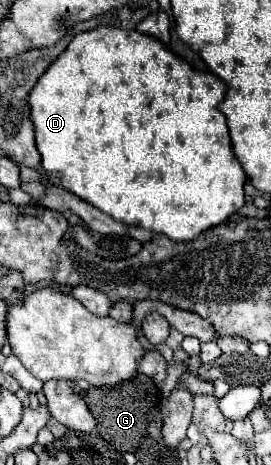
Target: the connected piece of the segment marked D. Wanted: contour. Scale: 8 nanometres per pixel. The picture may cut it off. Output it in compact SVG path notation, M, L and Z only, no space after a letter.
M97 27L85 33L79 33L73 37L67 49L57 57L57 61L51 63L51 67L39 77L37 85L33 87L29 95L37 149L41 153L41 165L51 175L59 175L61 185L65 185L65 189L69 189L71 193L77 193L77 197L81 197L83 201L89 201L91 205L111 215L113 219L125 225L135 225L135 227L143 227L155 233L163 233L173 241L191 241L193 237L201 235L205 229L225 223L245 203L243 185L247 181L247 175L233 153L227 119L217 107L225 99L225 93L227 93L227 85L217 75L195 71L187 61L183 61L181 57L165 49L165 45L157 41L155 37L151 39L149 35L143 35L135 29L127 31L127 29L117 29L117 27Z

